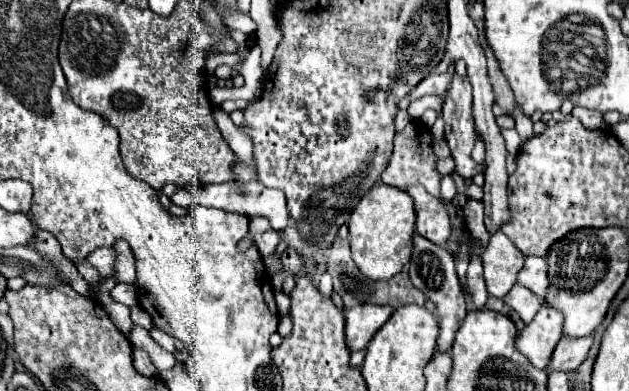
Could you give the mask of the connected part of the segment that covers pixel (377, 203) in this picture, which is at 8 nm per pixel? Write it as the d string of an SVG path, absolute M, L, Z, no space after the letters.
M377 181L351 213L351 253L361 273L369 279L391 279L409 263L415 235L415 205L403 189Z

